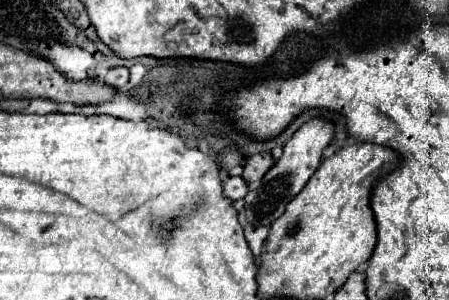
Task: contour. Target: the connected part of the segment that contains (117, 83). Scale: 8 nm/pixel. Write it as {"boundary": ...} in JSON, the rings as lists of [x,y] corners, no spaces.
{"boundary":[[[115,67],[115,69],[109,69],[103,81],[113,89],[121,89],[127,85],[127,79],[129,79],[129,71],[125,67]]]}

